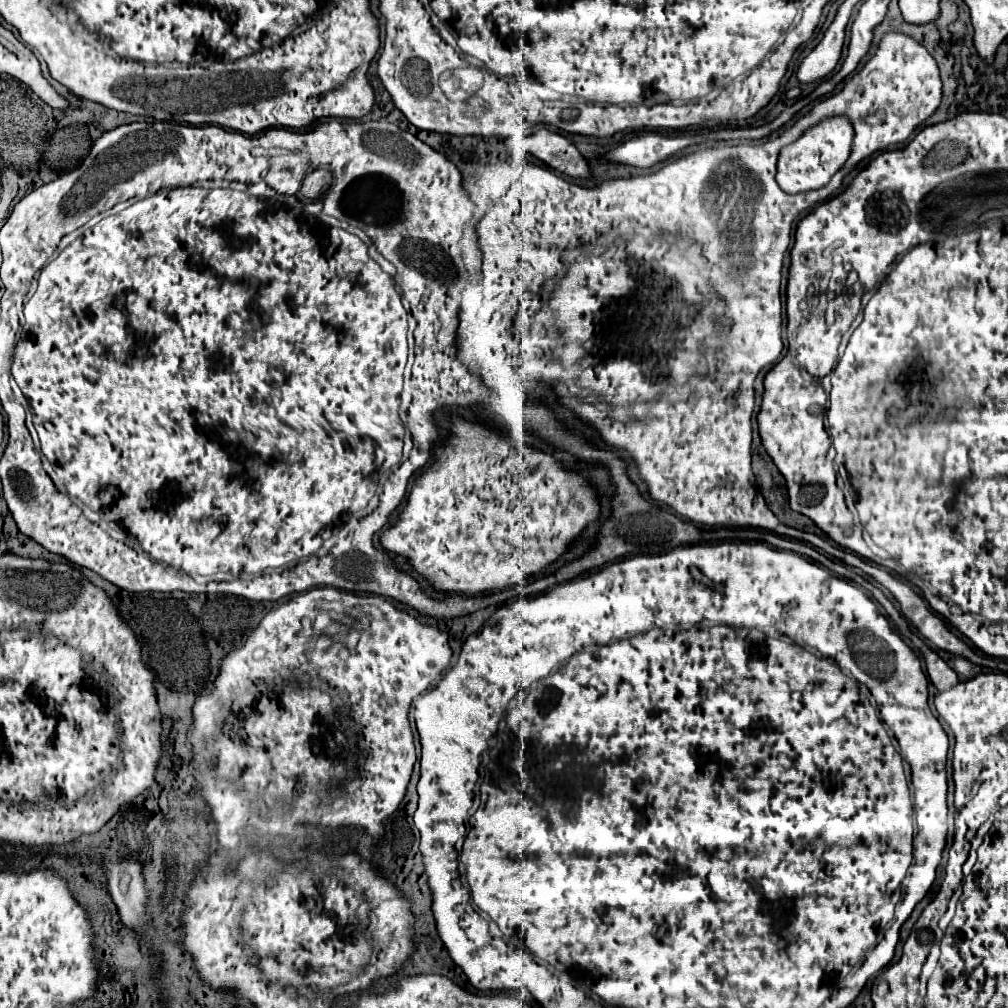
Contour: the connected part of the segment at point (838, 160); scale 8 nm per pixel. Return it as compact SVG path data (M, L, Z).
M827 118L815 128L809 128L795 144L789 144L783 148L777 164L777 184L781 190L787 194L797 194L797 192L807 192L813 188L821 188L829 182L829 178L845 164L849 156L853 140L853 126L849 124L847 118Z

